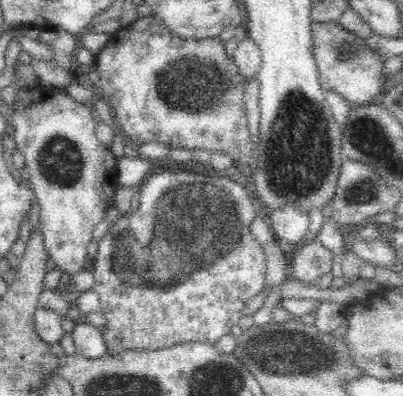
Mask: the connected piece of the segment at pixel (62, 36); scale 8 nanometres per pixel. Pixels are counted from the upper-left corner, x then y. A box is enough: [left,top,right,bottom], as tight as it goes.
[36,29,79,71]

